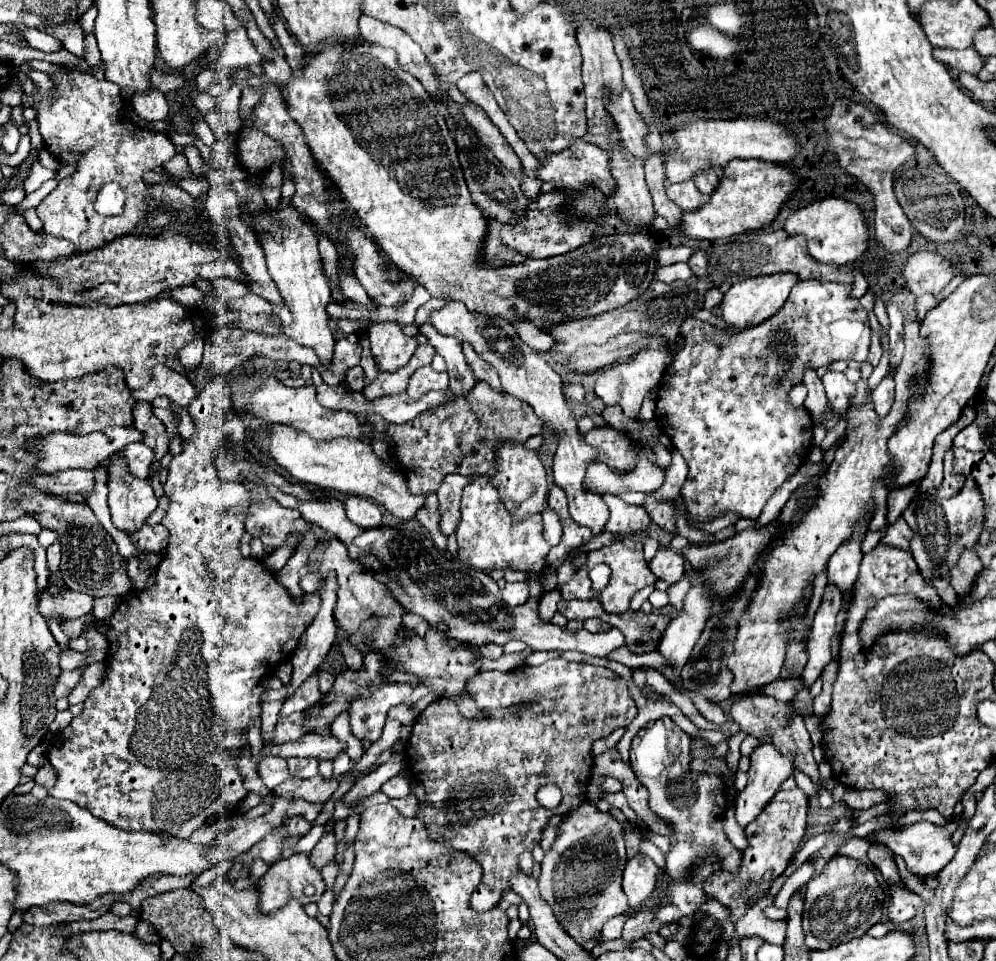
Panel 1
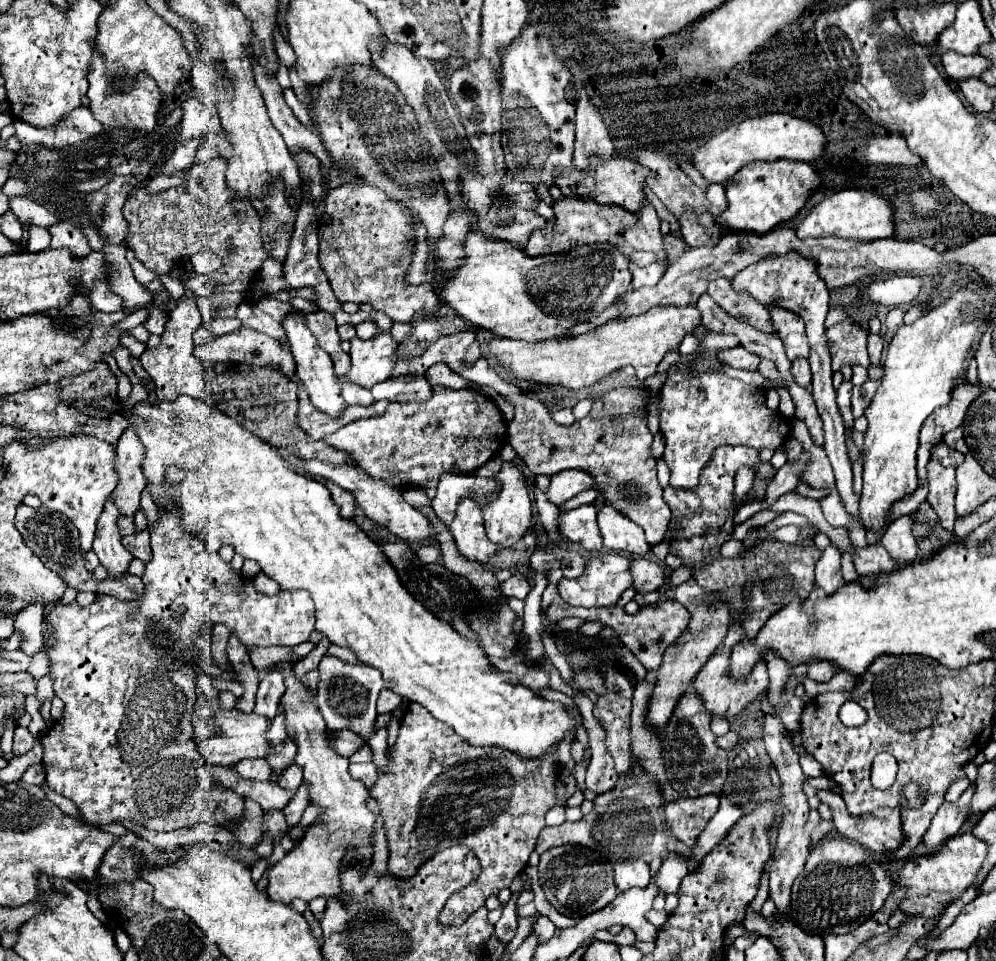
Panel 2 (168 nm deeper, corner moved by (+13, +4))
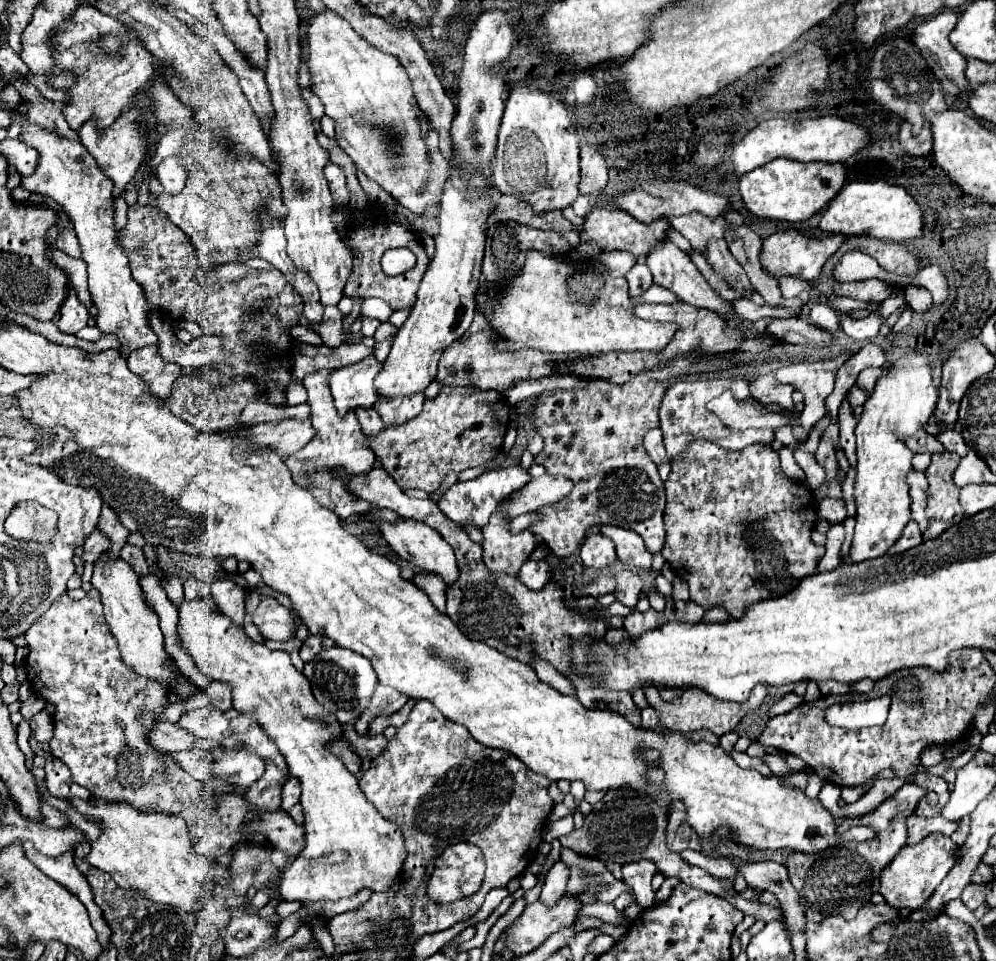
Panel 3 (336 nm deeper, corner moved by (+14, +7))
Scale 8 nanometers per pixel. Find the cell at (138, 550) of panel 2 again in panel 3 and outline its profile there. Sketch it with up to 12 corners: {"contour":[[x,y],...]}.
{"contour":[[124,545],[120,557],[136,571],[148,575],[144,551],[132,545]]}

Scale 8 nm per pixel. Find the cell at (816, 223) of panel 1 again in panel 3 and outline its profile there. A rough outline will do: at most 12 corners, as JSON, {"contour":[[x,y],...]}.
{"contour":[[854,181],[822,213],[824,233],[922,239],[904,187]]}

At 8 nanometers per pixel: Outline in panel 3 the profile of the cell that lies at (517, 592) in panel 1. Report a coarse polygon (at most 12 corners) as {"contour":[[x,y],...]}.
{"contour":[[528,560],[518,579],[540,591],[550,581],[546,561]]}

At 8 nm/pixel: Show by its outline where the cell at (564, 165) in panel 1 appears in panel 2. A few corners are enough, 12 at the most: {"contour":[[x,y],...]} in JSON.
{"contour":[[625,158],[555,168],[565,196],[635,212],[649,170]]}

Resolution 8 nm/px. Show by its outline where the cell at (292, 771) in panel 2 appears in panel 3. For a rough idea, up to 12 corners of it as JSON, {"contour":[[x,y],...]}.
{"contour":[[290,777],[282,789],[282,809],[300,801],[300,783]]}

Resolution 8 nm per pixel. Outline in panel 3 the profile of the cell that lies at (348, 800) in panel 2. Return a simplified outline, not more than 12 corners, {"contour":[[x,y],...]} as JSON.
{"contour":[[212,595],[178,605],[180,647],[232,687],[302,785],[306,849],[286,901],[398,889],[402,829],[340,757],[334,715],[286,651]]}

